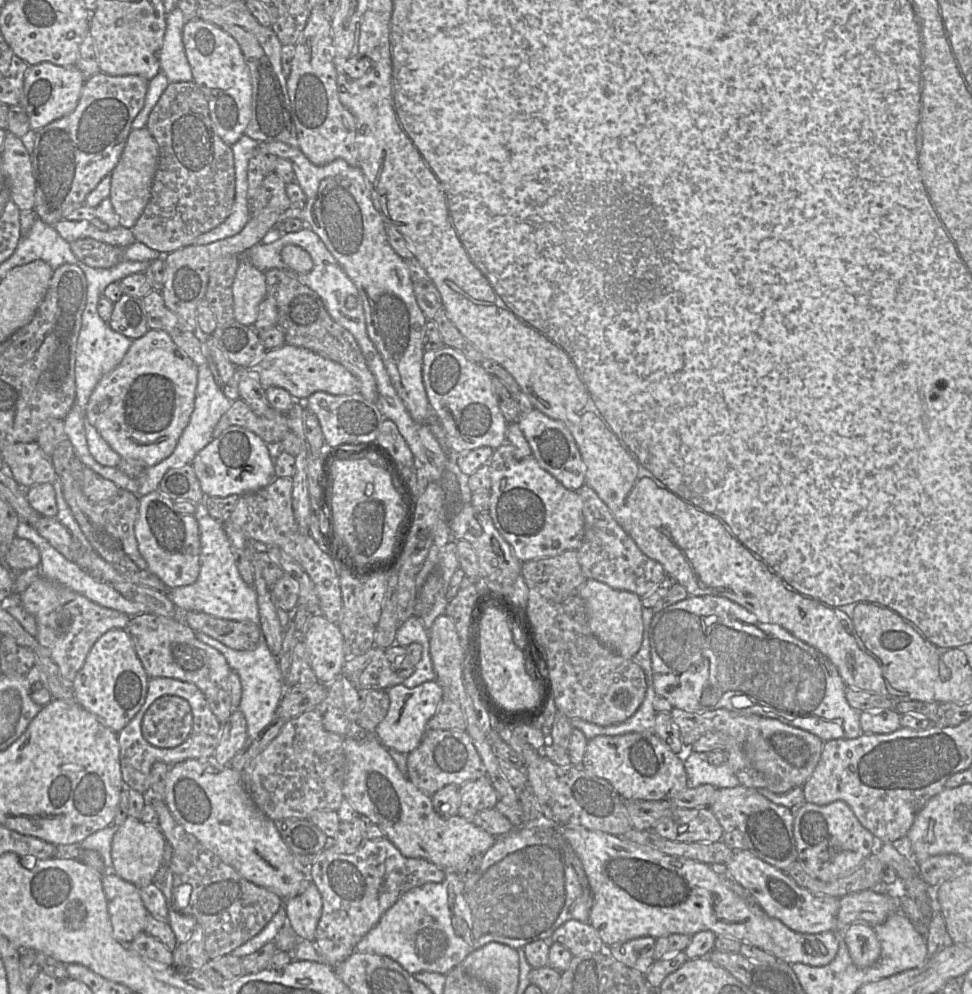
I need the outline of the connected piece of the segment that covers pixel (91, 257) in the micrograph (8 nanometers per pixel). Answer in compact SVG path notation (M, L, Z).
M93 238L78 239L71 243L76 257L93 268L111 268L124 261L124 249Z

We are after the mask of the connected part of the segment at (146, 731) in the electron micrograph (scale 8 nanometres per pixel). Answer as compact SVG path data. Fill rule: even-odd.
M163 696L146 710L141 732L152 746L175 748L188 738L192 725L193 714L189 703L178 696Z

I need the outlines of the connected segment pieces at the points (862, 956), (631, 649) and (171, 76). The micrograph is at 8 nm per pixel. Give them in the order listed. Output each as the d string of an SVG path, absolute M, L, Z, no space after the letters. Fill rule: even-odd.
M852 923L844 930L843 938L857 967L869 967L878 960L881 947L873 926Z
M586 579L581 587L581 597L585 603L588 623L594 636L612 651L625 659L633 659L639 651L644 634L642 620L642 600L637 594L613 589L610 586Z
M174 8L167 14L166 31L159 53L160 68L170 83L192 82L193 74L187 60L182 32L186 19L182 11Z

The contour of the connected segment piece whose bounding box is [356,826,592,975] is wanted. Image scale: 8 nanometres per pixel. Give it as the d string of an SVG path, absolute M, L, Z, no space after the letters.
M558 826L551 828L514 827L510 832L498 836L494 845L481 855L481 862L475 871L447 871L442 882L427 883L404 893L389 908L379 922L358 942L356 951L384 955L400 964L408 973L436 972L446 975L476 949L497 942L521 950L525 945L536 940L550 941L554 932L570 919L587 922L592 906L592 896L582 863L570 844L559 833Z

